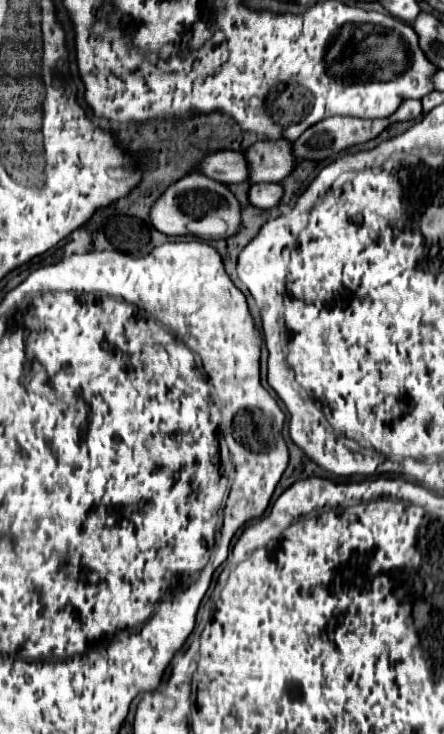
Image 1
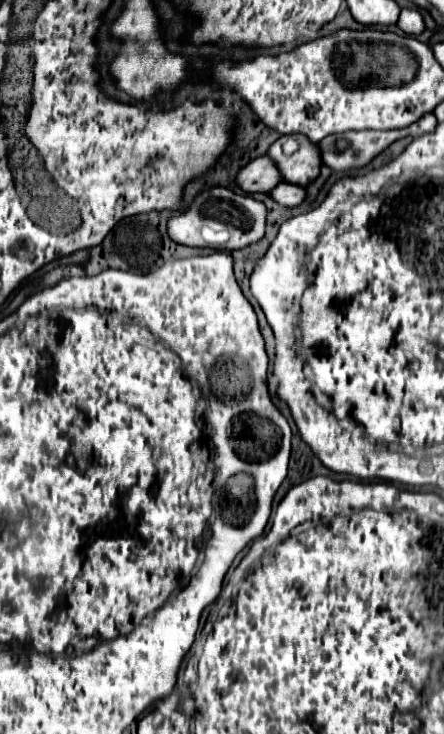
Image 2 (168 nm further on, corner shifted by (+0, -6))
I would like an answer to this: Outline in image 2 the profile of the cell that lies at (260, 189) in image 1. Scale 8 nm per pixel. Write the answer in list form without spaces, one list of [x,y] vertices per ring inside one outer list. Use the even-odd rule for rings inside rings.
[[[282,181],[270,191],[270,197],[282,207],[296,207],[304,201],[304,189],[298,187],[298,185]]]

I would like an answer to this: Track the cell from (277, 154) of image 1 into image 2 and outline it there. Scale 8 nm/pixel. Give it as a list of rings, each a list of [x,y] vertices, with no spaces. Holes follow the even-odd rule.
[[[284,135],[278,141],[274,141],[268,149],[268,157],[276,163],[286,183],[294,183],[300,187],[306,187],[312,179],[316,179],[316,175],[320,173],[320,165],[322,165],[316,145],[300,135]],[[288,139],[298,141],[298,149],[290,155],[282,151],[282,145]]]

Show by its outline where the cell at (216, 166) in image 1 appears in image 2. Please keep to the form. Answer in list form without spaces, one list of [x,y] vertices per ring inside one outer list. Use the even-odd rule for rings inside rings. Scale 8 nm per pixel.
[[[256,157],[248,165],[244,165],[236,175],[236,185],[246,193],[268,193],[276,183],[280,183],[282,177],[272,163],[270,157]]]

